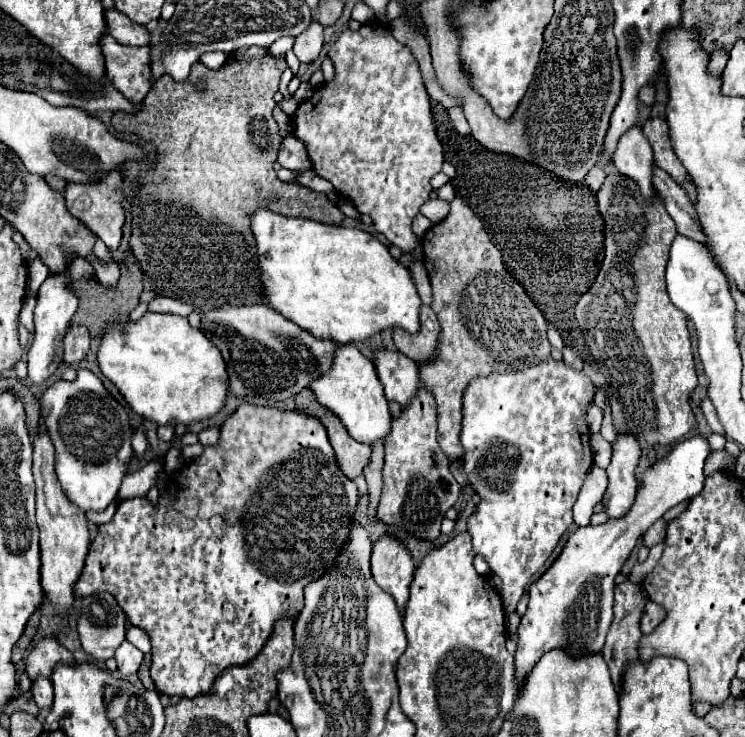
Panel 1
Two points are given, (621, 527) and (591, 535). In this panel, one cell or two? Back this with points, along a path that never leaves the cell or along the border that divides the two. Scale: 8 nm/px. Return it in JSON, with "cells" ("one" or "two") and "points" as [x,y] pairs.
{"cells":"one","points":[[598,542]]}

